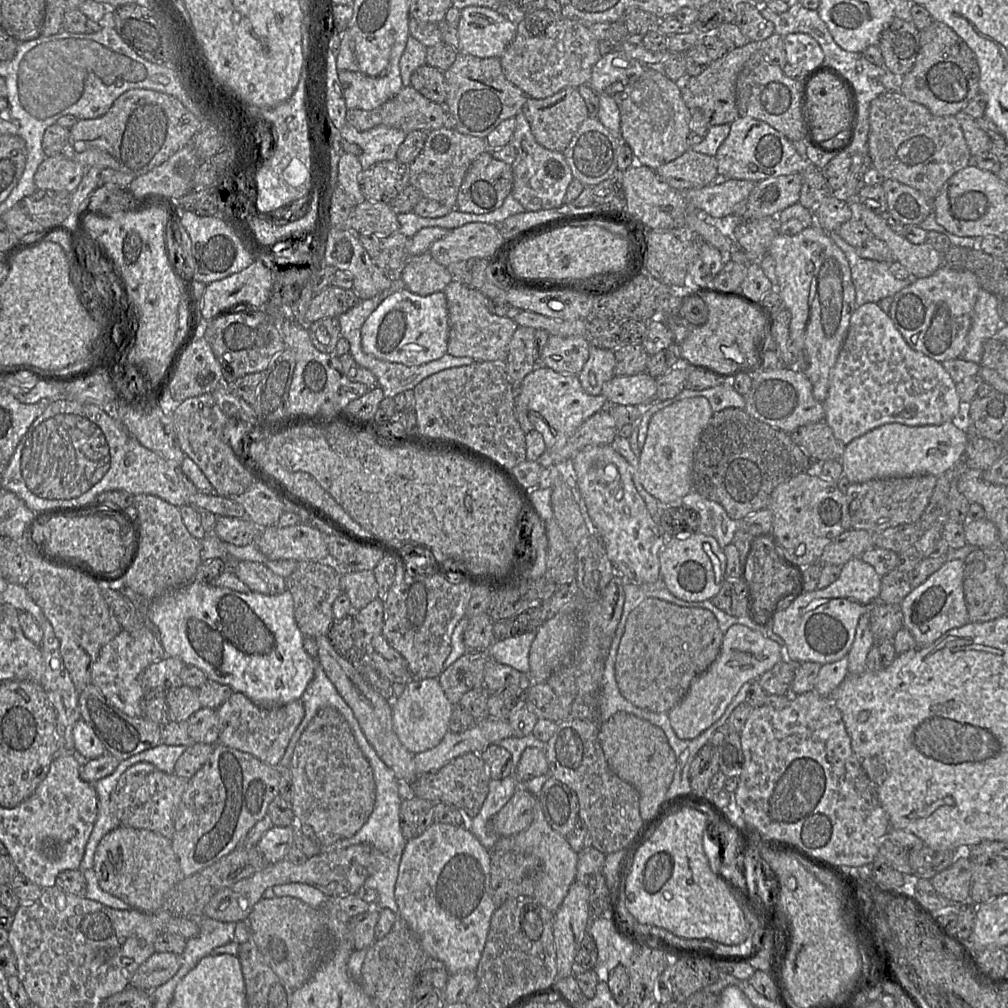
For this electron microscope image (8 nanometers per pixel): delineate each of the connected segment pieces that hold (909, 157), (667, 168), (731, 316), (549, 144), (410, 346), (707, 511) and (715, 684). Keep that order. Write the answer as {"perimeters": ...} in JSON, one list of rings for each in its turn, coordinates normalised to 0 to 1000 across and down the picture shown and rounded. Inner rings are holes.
{"perimeters":[[[[878,90],[864,100],[861,153],[865,157],[866,166],[877,179],[890,179],[913,189],[923,198],[927,198],[942,176],[960,165],[963,155],[955,129],[947,115],[928,115],[918,105],[900,98],[893,90]]],[[[686,147],[674,157],[649,170],[654,177],[675,190],[696,187],[714,178],[710,157]]],[[[703,289],[694,295],[702,306],[702,316],[697,322],[688,322],[680,337],[673,342],[674,355],[710,372],[725,375],[734,368],[755,366],[751,354],[751,342],[759,334],[759,318],[755,311],[733,296],[717,295]]],[[[563,86],[540,97],[524,97],[517,110],[523,118],[531,139],[540,147],[559,152],[574,125],[584,116],[581,103],[572,87]]],[[[399,287],[381,297],[358,325],[358,342],[362,350],[377,357],[419,362],[443,350],[445,314],[439,289],[416,294]]],[[[688,486],[677,494],[677,499],[693,510],[694,526],[691,528],[708,533],[716,545],[726,539],[732,518],[724,514],[713,499]]],[[[728,619],[717,629],[715,644],[708,657],[690,672],[679,692],[664,705],[664,713],[673,732],[686,734],[709,717],[740,677],[751,675],[757,668],[780,652],[776,642],[754,626]]]]}

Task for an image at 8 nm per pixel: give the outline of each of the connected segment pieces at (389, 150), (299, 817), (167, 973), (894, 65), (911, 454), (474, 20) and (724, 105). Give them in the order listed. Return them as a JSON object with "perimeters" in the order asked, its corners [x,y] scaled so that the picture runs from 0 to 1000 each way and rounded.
{"perimeters":[[[[344,122],[336,131],[339,138],[359,148],[359,153],[355,155],[359,169],[364,169],[376,161],[392,159],[394,149],[404,134],[398,129],[384,125],[356,131]]],[[[318,702],[308,715],[293,740],[288,764],[292,817],[310,819],[319,840],[349,830],[364,814],[372,796],[369,763],[344,715],[331,702]]],[[[153,944],[135,962],[128,977],[134,980],[151,983],[166,974],[178,962],[181,947],[170,944]]],[[[889,16],[875,31],[871,47],[877,66],[891,76],[906,66],[913,48],[913,31],[904,22]]],[[[938,419],[934,422],[900,423],[893,420],[882,420],[863,427],[845,437],[838,442],[833,458],[836,470],[845,479],[856,479],[865,475],[894,474],[910,471],[927,471],[929,473],[942,467],[946,461],[957,453],[960,439],[960,429],[952,419],[948,422]]],[[[466,6],[456,12],[454,53],[496,58],[516,32],[516,23],[495,10]]],[[[743,41],[736,47],[722,49],[715,58],[705,60],[693,74],[681,76],[676,81],[676,94],[682,106],[686,110],[695,110],[703,125],[725,123],[734,116],[730,105],[730,80],[739,63],[752,50],[753,43]]]]}

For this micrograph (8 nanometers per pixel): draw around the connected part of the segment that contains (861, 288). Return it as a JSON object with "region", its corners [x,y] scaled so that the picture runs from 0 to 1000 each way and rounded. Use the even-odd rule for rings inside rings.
{"region":[[[819,230],[822,232],[826,240],[836,249],[841,259],[844,277],[848,285],[848,301],[853,305],[859,301],[871,301],[879,295],[886,295],[889,291],[894,289],[906,280],[906,276],[899,276],[897,278],[890,277],[883,269],[882,260],[872,260],[853,255],[849,247],[837,239],[830,230]]]}

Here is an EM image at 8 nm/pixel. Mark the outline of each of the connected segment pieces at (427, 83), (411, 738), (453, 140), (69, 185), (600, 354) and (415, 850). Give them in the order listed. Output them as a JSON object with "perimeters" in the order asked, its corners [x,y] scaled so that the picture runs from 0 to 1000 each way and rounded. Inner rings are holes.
{"perimeters":[[[[424,63],[414,67],[408,77],[407,85],[423,98],[439,103],[443,97],[443,83],[440,71]]],[[[410,673],[388,697],[391,726],[398,738],[409,748],[427,744],[434,740],[445,725],[449,702],[450,699],[441,690],[435,673]]],[[[440,126],[430,129],[425,132],[418,152],[406,163],[406,183],[414,188],[420,196],[431,198],[450,208],[454,189],[463,169],[476,153],[484,149],[481,138],[460,134],[452,129],[445,129]]],[[[65,152],[46,156],[34,174],[37,188],[72,190],[81,179],[85,167]]],[[[585,342],[584,355],[573,371],[578,387],[584,392],[595,392],[599,380],[609,374],[609,364],[609,348]]],[[[430,815],[418,828],[404,833],[396,856],[392,894],[397,910],[414,929],[424,949],[438,953],[446,967],[471,964],[492,902],[486,880],[487,845],[459,820]]]]}

